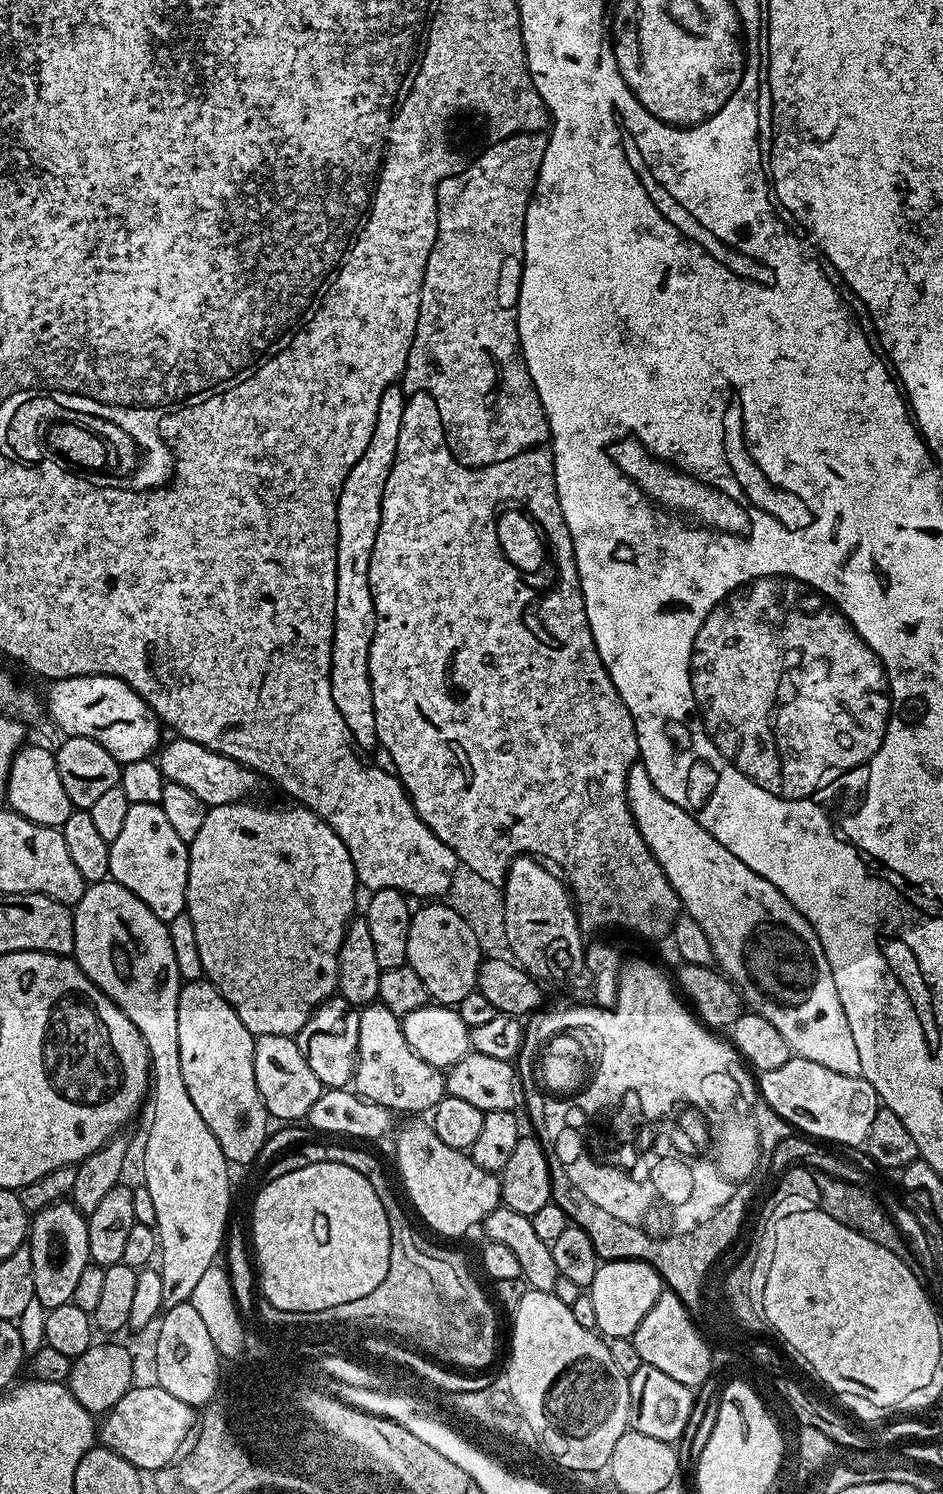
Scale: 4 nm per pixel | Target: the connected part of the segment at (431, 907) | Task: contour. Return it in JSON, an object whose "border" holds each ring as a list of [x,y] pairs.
{"border":[[[428,902],[425,908],[416,908],[410,922],[406,942],[407,965],[422,978],[429,997],[435,1003],[455,1006],[466,994],[477,991],[476,979],[482,963],[482,951],[474,931],[458,913],[444,902]]]}

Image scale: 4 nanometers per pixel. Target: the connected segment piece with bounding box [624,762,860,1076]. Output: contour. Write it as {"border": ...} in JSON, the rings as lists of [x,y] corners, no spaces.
{"border":[[[643,764],[632,765],[624,793],[628,795],[632,817],[646,846],[662,866],[670,886],[674,886],[683,911],[706,930],[713,961],[736,985],[745,1005],[762,1014],[766,1022],[771,1022],[782,1038],[790,1042],[795,1055],[819,1062],[829,1070],[838,1070],[838,1074],[860,1075],[858,1046],[854,1046],[854,1034],[850,1034],[850,1022],[846,1022],[846,1010],[842,1010],[830,962],[826,962],[822,942],[810,922],[806,922],[804,915],[773,884],[766,882],[766,878],[754,874],[746,862],[734,858],[734,854],[730,854],[730,850],[715,840],[690,813],[682,810],[682,806],[670,802],[670,798],[662,798],[650,782]]]}

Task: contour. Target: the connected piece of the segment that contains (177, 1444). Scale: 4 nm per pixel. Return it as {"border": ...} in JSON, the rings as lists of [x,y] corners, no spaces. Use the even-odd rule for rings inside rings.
{"border":[[[138,1384],[105,1413],[98,1428],[98,1438],[103,1447],[126,1458],[137,1470],[155,1474],[176,1462],[185,1447],[184,1442],[190,1432],[195,1431],[197,1424],[197,1409],[179,1401],[174,1394],[167,1393],[160,1385]]]}

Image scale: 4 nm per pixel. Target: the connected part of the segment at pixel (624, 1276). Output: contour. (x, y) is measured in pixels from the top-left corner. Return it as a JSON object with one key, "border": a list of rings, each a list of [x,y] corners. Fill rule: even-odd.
{"border":[[[609,1260],[601,1263],[590,1286],[599,1335],[605,1338],[631,1338],[638,1330],[638,1322],[642,1322],[642,1318],[650,1314],[650,1306],[658,1302],[661,1291],[660,1276],[645,1260]]]}

